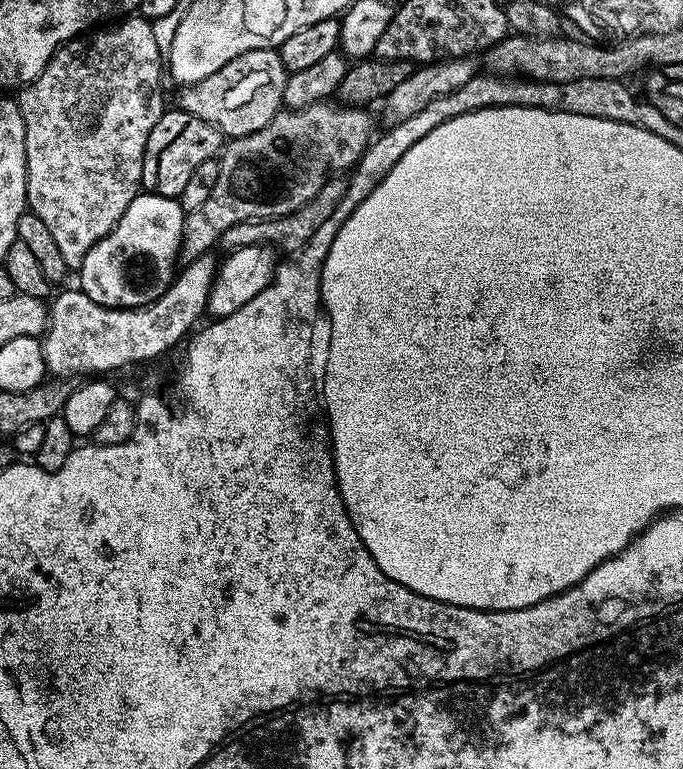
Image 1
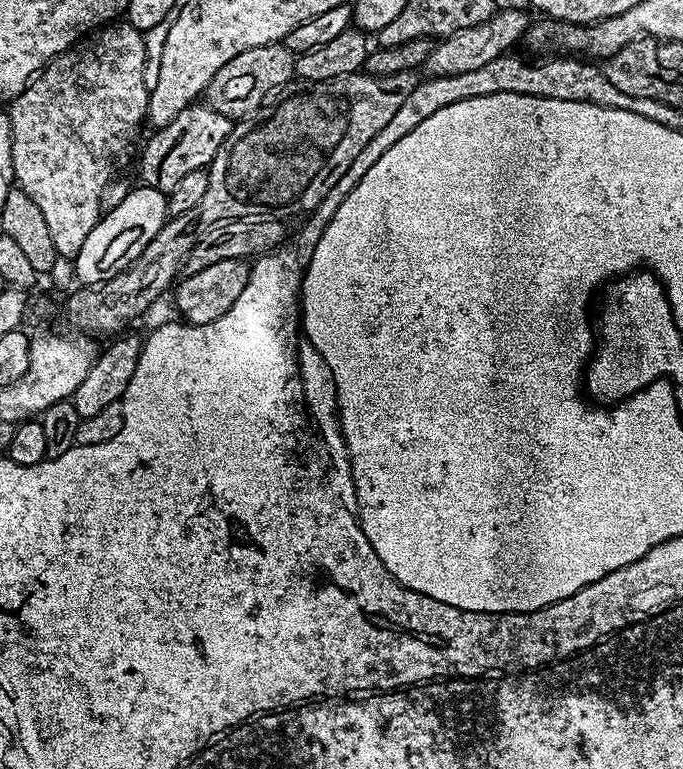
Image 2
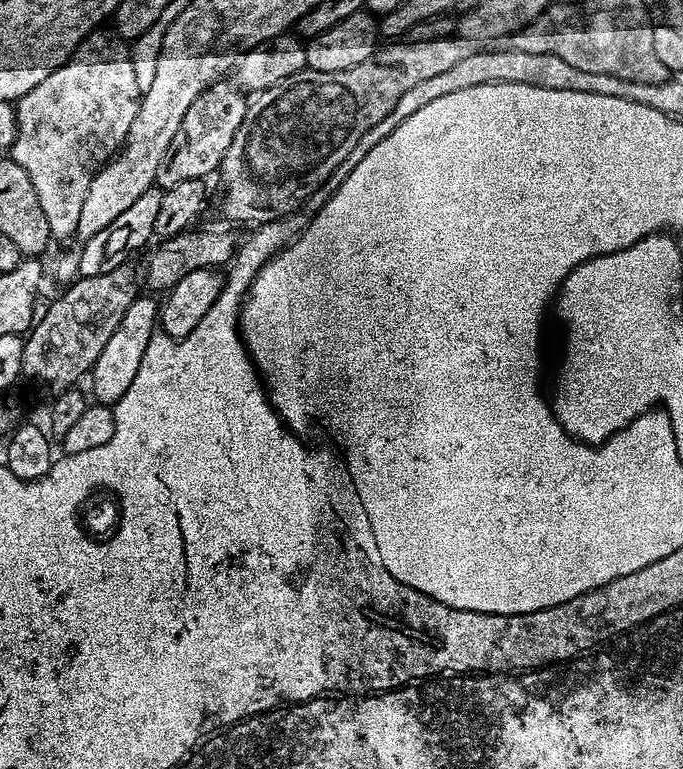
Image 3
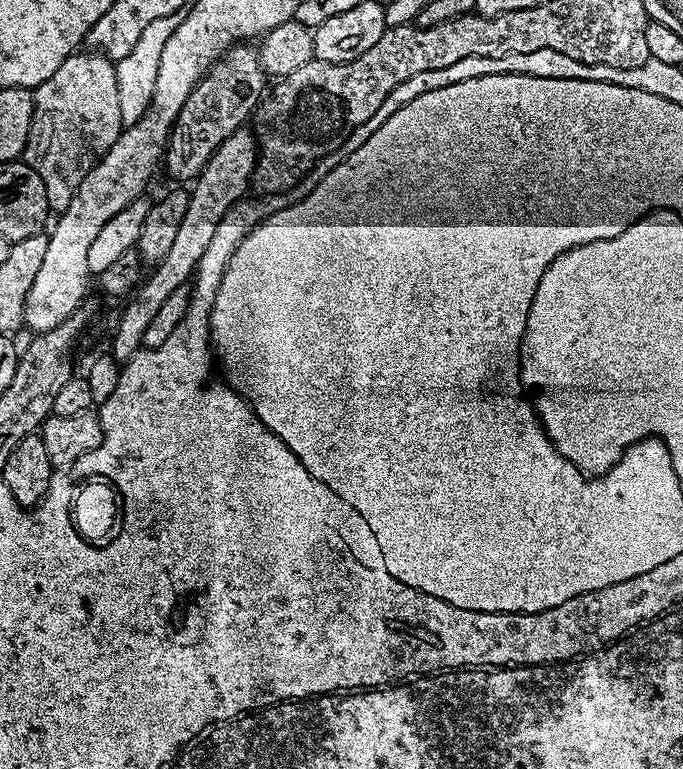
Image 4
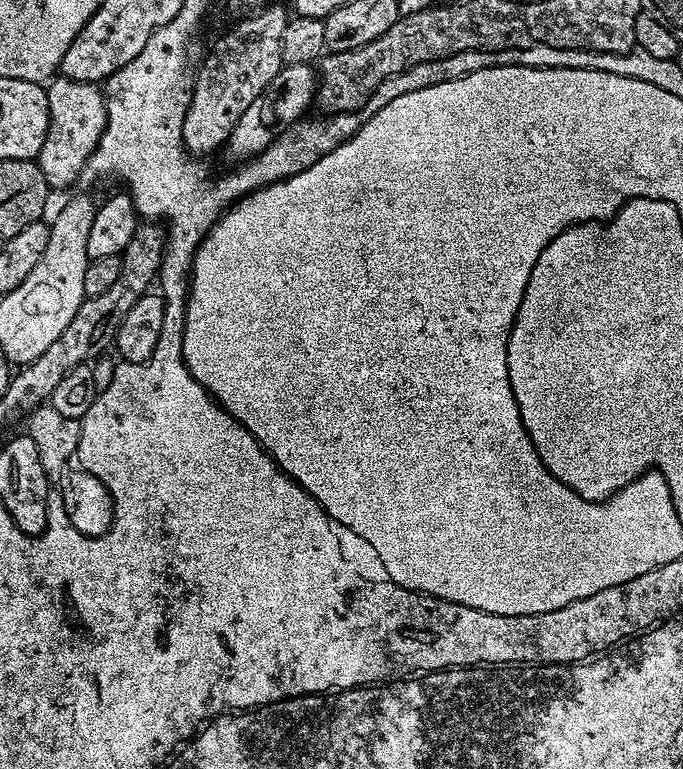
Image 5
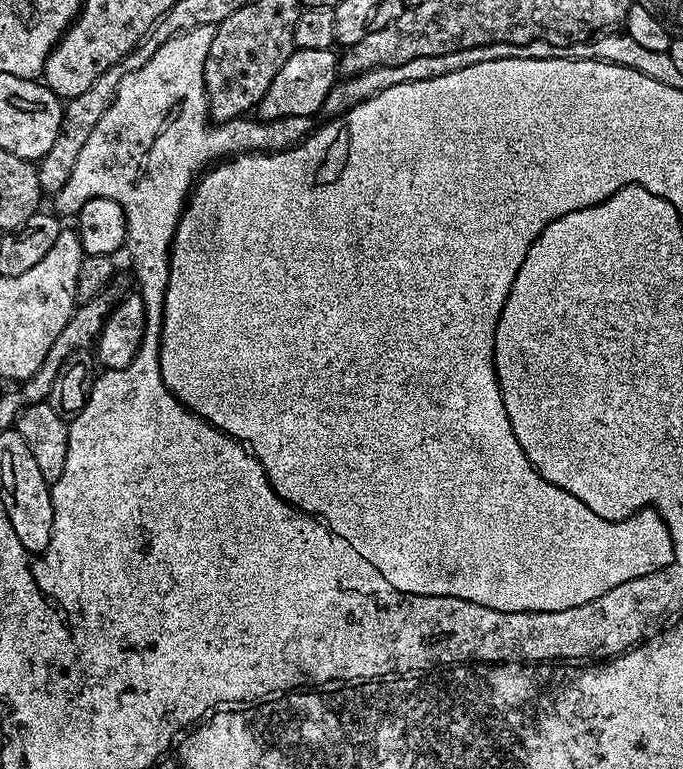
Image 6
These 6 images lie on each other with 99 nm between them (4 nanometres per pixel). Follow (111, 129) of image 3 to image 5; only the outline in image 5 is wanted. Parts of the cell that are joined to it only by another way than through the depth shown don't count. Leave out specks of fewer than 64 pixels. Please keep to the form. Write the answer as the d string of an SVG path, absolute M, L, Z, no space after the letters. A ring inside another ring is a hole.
M56 78L47 85L50 122L38 163L49 189L68 188L85 171L108 121L108 101L100 84Z

